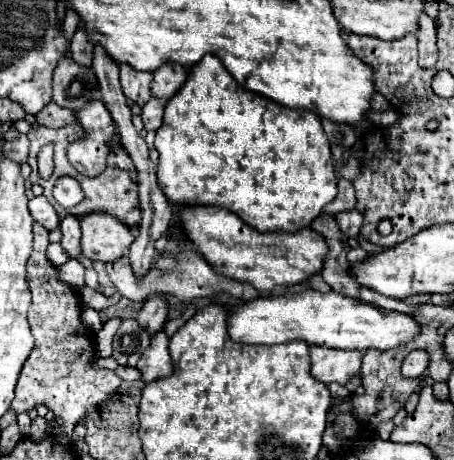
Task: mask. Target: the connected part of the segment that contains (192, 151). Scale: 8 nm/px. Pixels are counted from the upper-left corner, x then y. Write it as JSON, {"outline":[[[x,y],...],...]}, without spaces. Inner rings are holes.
{"outline":[[[204,55],[190,69],[182,89],[166,103],[164,123],[156,131],[154,145],[160,153],[158,185],[168,201],[180,207],[226,207],[258,231],[300,231],[336,197],[338,179],[320,117],[312,111],[292,111],[238,87],[236,79],[222,67],[216,55]]]}

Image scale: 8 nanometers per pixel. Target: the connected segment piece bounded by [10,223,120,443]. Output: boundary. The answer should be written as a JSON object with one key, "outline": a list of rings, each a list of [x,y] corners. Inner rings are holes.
{"outline":[[[34,223],[34,251],[28,259],[28,281],[34,297],[30,309],[34,349],[22,367],[10,409],[20,413],[34,409],[40,403],[48,405],[56,415],[58,439],[70,443],[74,425],[86,417],[90,407],[98,407],[98,403],[116,395],[114,387],[120,387],[120,377],[114,371],[100,369],[92,363],[96,357],[96,341],[92,335],[80,331],[88,329],[80,317],[80,293],[68,283],[58,281],[58,269],[46,257],[48,243],[48,231],[40,223]]]}

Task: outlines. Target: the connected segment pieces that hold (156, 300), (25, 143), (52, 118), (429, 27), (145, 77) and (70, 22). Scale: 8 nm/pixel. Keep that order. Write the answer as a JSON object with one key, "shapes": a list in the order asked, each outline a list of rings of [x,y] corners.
{"shapes":[[[[150,295],[150,299],[144,303],[144,307],[136,319],[150,335],[154,335],[154,333],[162,331],[166,317],[168,317],[166,295]]],[[[20,135],[20,139],[16,139],[16,141],[6,141],[4,143],[6,155],[16,163],[26,163],[28,161],[28,147],[30,147],[30,141],[28,141],[26,135]]],[[[48,103],[38,115],[36,115],[38,125],[46,125],[46,127],[64,127],[70,125],[74,121],[78,121],[76,111],[70,109],[62,109],[56,103]]],[[[428,15],[420,17],[420,33],[418,33],[418,51],[420,51],[420,67],[434,67],[438,61],[438,45],[436,45],[436,25]]],[[[126,63],[120,65],[120,85],[124,89],[124,95],[136,101],[138,105],[144,105],[152,97],[150,83],[152,83],[152,73],[134,71],[134,67]]],[[[67,9],[65,11],[63,29],[64,29],[64,34],[66,35],[66,38],[69,41],[72,40],[75,30],[77,29],[78,22],[79,22],[78,14],[72,9]]]]}

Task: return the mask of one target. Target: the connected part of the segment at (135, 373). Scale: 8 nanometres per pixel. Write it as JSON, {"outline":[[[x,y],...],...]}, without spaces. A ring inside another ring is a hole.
{"outline":[[[118,367],[116,373],[126,381],[126,383],[136,383],[142,381],[142,373],[136,367]]]}

